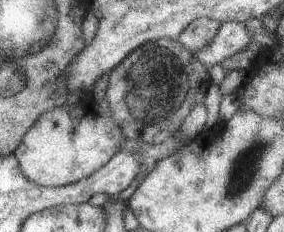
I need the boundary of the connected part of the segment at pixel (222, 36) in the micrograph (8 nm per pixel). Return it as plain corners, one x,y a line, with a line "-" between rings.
225,21
220,24
211,42
192,55
207,69
243,50
251,40
243,23

